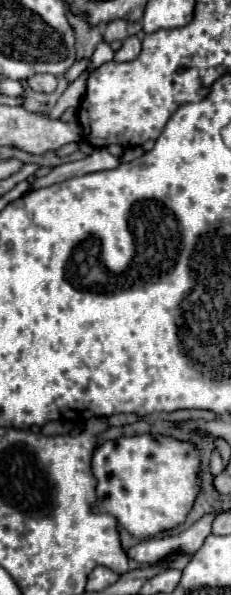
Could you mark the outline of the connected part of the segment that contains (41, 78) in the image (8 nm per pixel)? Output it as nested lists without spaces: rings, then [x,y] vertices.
[[[42,73],[42,75],[32,75],[28,79],[28,87],[32,87],[34,91],[42,91],[42,93],[54,93],[56,91],[56,77],[54,75],[48,75],[48,73]]]

